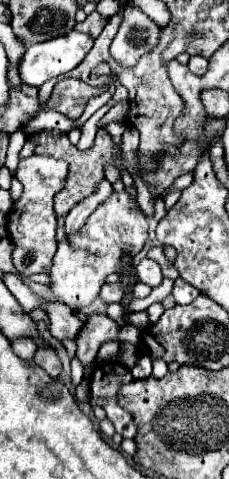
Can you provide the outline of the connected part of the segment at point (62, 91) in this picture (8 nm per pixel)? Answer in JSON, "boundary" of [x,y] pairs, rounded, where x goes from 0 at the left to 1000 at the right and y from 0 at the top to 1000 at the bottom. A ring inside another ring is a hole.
{"boundary":[[[262,167],[245,175],[218,209],[201,213],[201,225],[279,238],[306,251],[332,251],[332,246],[358,242],[384,205],[402,205],[402,200],[419,200],[419,196],[459,188],[463,182],[384,180],[349,167]]]}

